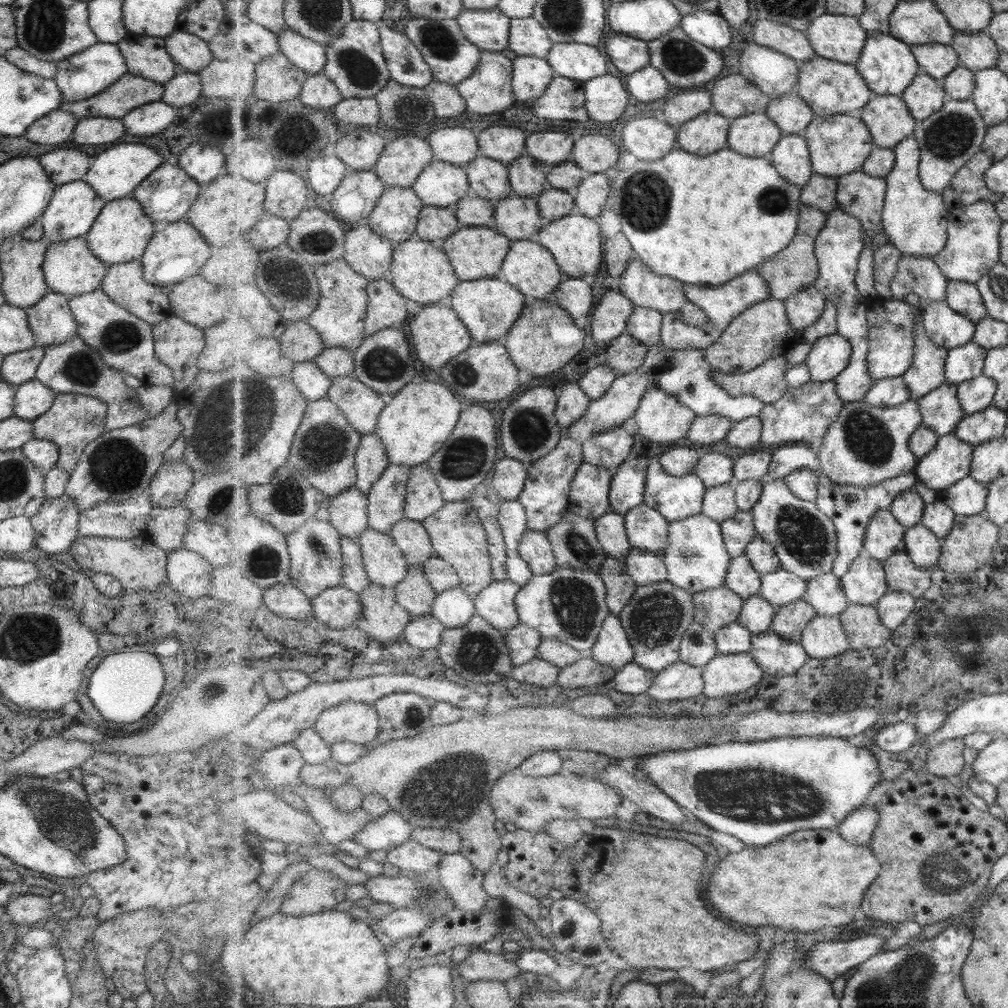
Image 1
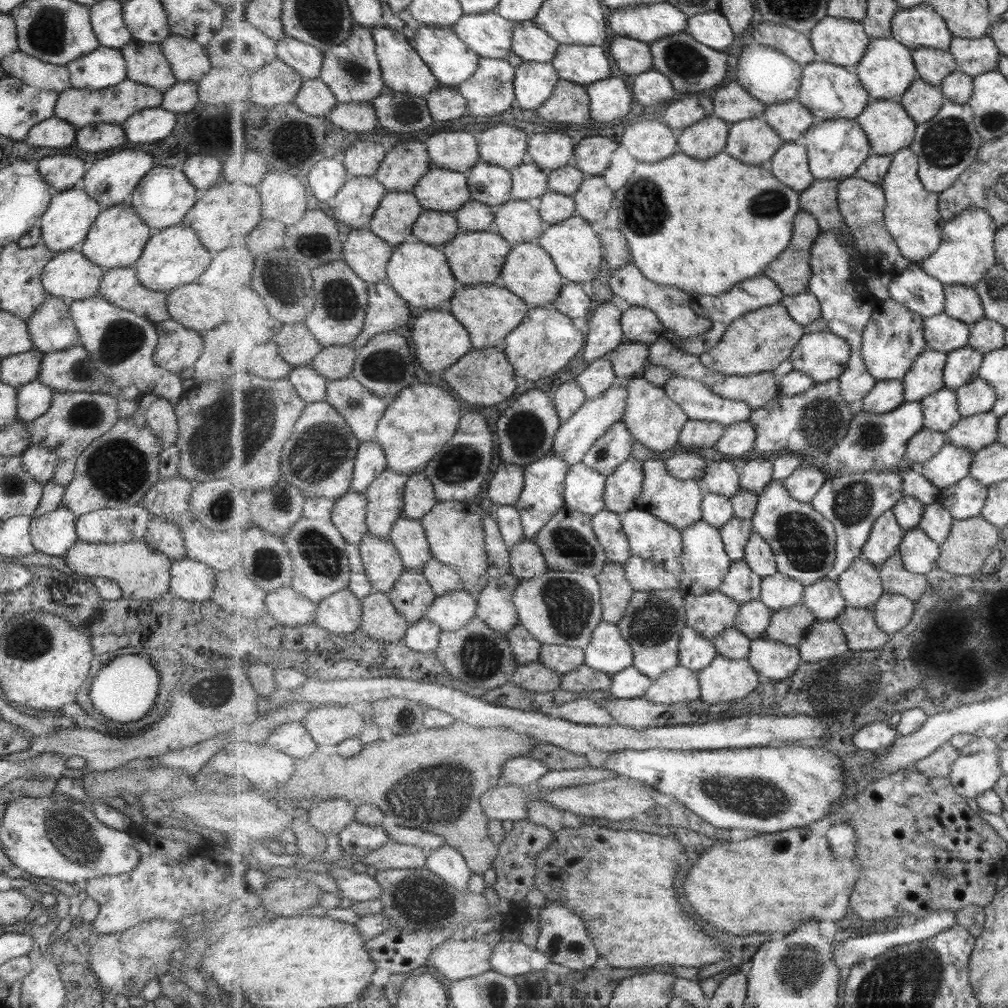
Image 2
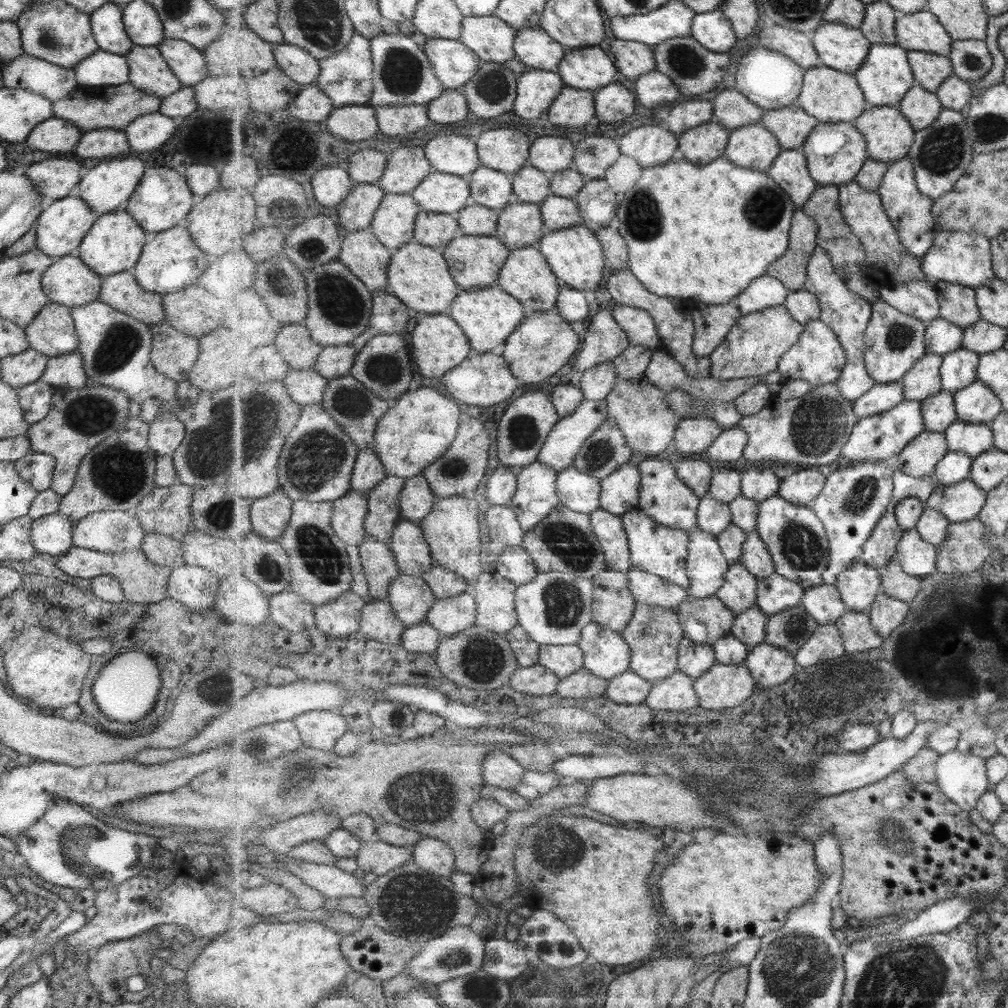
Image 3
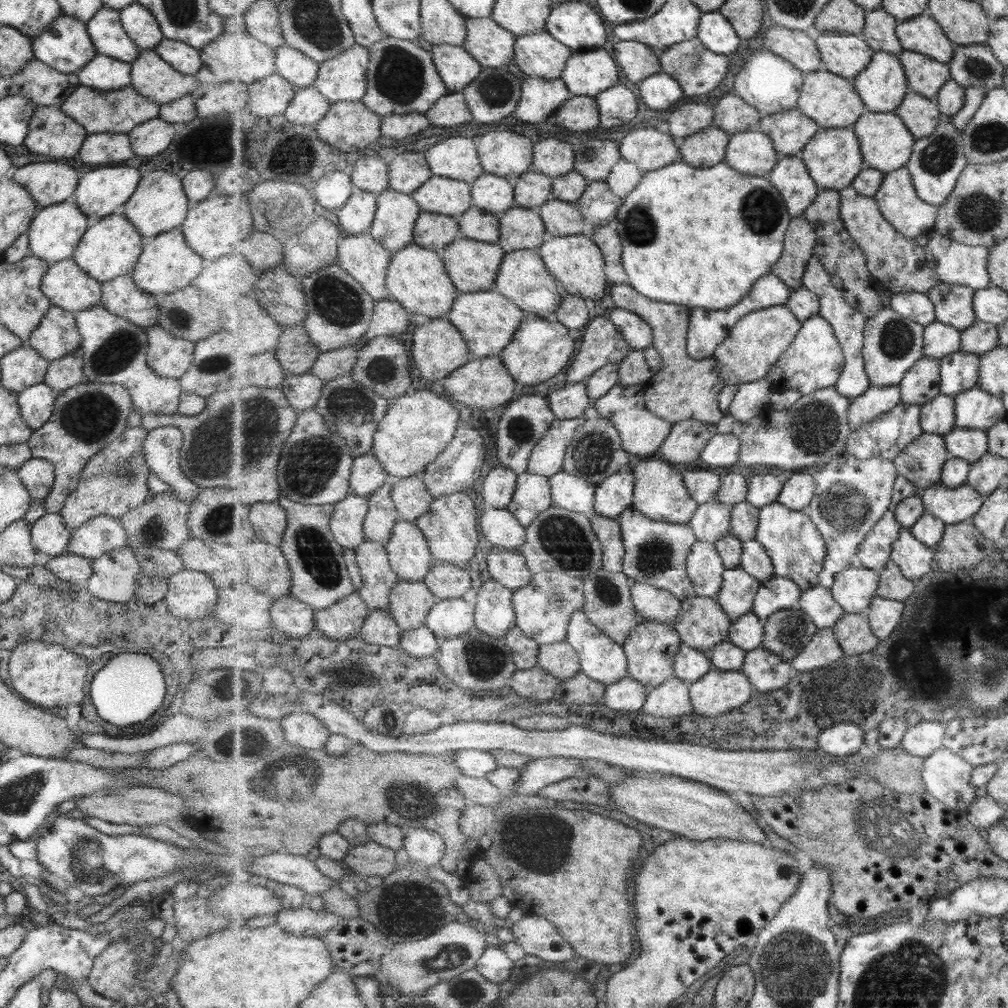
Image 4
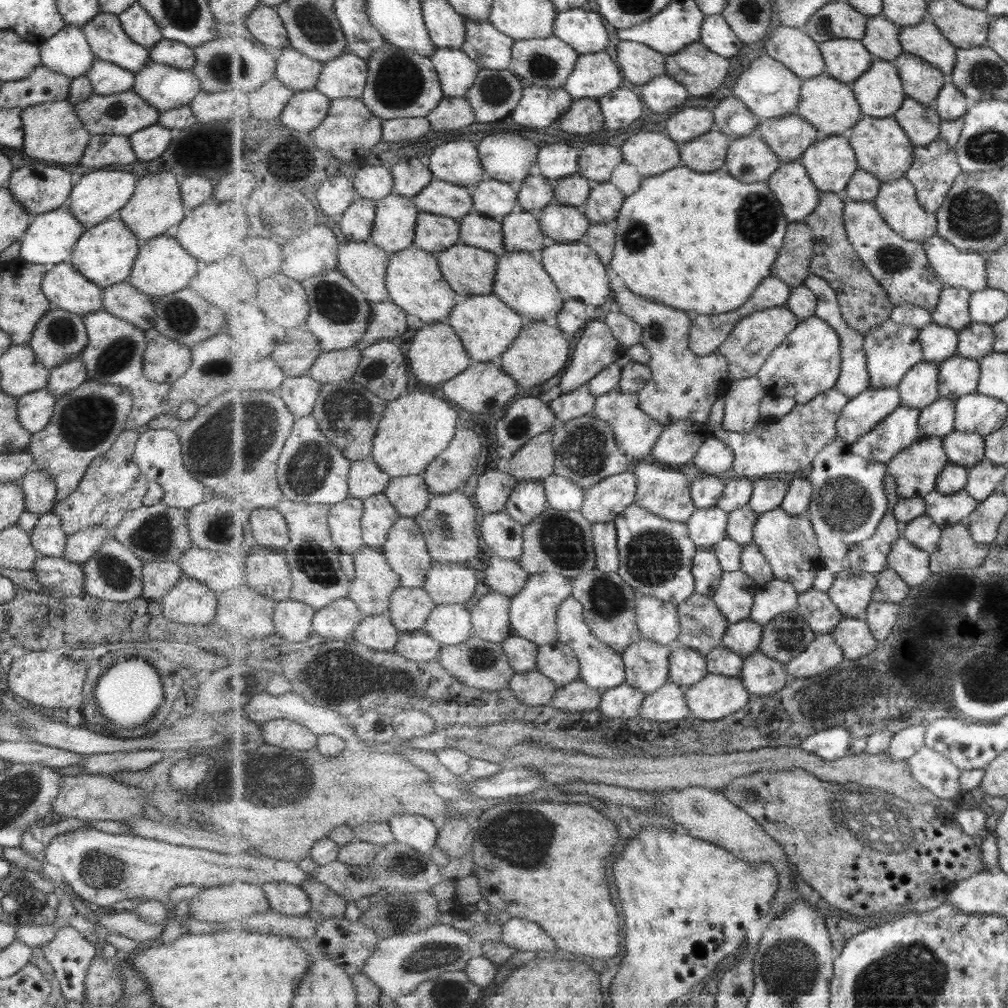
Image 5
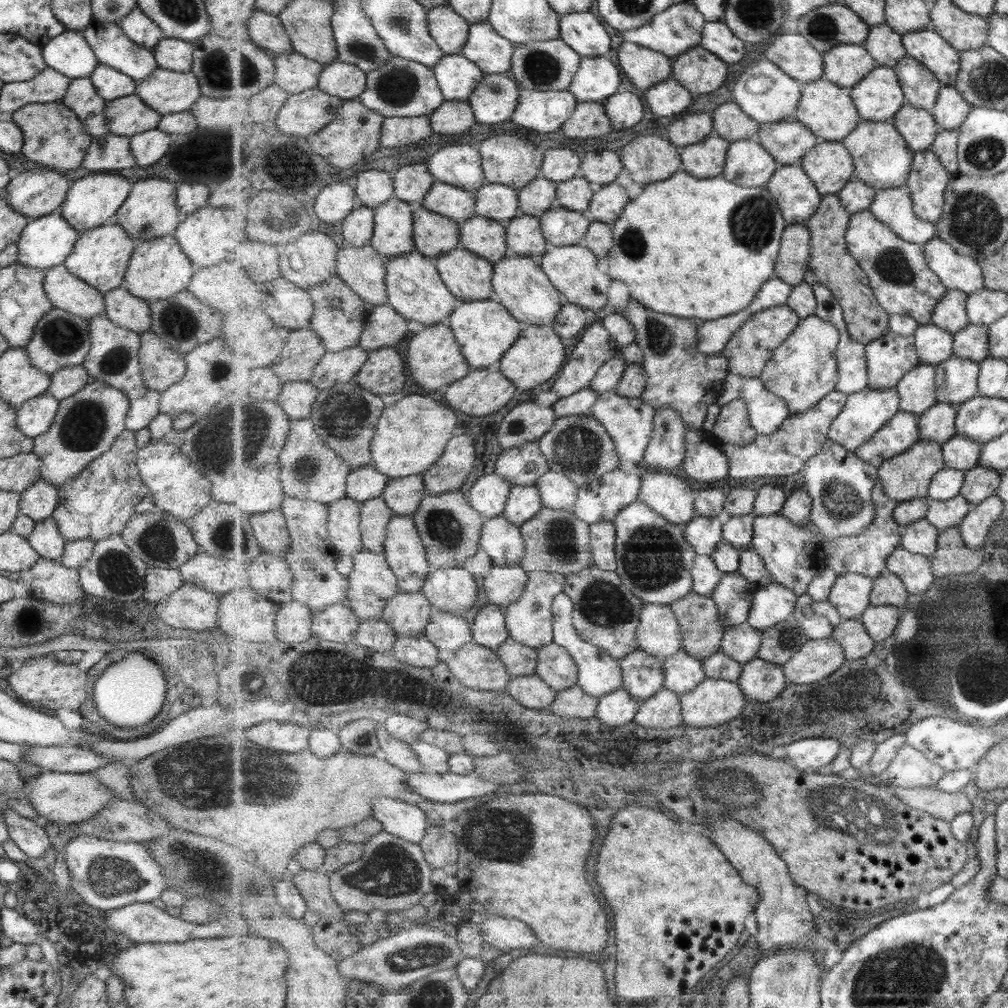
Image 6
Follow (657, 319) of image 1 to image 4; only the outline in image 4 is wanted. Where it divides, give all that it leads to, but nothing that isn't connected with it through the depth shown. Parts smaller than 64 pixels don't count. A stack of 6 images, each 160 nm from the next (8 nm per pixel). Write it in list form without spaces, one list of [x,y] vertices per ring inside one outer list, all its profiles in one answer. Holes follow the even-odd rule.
[[[616,307],[610,313],[610,319],[618,325],[619,332],[630,344],[631,349],[651,347],[654,334],[651,325],[635,312]]]

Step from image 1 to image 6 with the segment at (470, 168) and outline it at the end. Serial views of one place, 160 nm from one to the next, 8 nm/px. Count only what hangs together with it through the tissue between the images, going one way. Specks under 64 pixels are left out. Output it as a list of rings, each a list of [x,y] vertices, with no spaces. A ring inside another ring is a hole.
[[[487,182],[474,192],[476,198],[476,214],[506,223],[517,217],[520,203],[517,190],[506,184]]]

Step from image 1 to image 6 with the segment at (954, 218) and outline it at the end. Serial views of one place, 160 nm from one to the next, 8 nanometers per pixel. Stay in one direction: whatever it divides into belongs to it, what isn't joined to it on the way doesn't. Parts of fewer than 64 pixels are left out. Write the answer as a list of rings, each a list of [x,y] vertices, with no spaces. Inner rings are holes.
[[[939,236],[925,243],[924,249],[928,265],[948,289],[957,289],[970,295],[986,287],[978,259],[959,253],[954,245]]]

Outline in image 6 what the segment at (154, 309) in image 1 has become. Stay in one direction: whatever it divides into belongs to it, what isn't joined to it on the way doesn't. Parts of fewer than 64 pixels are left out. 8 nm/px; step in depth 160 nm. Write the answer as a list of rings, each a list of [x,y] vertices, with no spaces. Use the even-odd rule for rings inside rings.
[[[124,285],[105,292],[104,307],[107,320],[121,328],[141,334],[150,330],[150,310],[147,302],[131,296]]]

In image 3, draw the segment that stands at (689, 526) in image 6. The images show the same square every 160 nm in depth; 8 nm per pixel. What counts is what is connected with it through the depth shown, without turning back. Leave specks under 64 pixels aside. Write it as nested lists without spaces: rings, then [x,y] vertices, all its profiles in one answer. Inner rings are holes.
[[[710,493],[702,497],[698,508],[698,527],[715,536],[722,535],[732,524],[730,503],[724,503]]]

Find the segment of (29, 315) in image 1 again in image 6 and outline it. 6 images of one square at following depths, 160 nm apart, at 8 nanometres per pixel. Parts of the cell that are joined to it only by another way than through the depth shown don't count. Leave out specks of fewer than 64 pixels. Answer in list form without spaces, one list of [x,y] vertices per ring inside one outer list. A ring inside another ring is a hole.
[[[53,307],[37,320],[33,336],[24,349],[33,368],[48,375],[52,375],[61,368],[79,366],[90,349],[88,321]]]

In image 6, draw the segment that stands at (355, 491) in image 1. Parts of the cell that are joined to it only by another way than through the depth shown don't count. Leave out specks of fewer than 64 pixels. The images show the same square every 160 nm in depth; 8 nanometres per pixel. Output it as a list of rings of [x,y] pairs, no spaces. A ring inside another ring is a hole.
[[[347,496],[330,504],[330,539],[339,555],[355,556],[365,550],[361,508],[358,500]]]

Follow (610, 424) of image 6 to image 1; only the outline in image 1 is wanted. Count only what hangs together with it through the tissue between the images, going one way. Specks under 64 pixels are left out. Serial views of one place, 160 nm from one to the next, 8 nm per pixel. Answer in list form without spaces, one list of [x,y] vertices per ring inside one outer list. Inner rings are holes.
[[[649,388],[649,392],[643,396],[642,403],[634,417],[640,435],[652,443],[667,443],[670,445],[683,440],[683,438],[688,438],[687,433],[691,430],[697,418],[698,414],[691,411],[689,406],[660,388]]]

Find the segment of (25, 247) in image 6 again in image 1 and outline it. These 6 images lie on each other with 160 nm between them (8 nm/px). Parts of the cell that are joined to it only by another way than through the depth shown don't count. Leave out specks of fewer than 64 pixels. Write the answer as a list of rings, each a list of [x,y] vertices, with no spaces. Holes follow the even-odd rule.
[[[73,180],[67,184],[56,185],[51,201],[39,218],[42,237],[49,243],[84,237],[104,204],[102,198],[99,198],[84,180]]]

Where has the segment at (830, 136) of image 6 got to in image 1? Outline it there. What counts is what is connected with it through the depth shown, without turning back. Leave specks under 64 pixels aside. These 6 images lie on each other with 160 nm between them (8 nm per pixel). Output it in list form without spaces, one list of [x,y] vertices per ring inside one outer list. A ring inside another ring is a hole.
[[[816,56],[808,61],[800,61],[798,67],[800,79],[795,92],[807,101],[816,115],[848,114],[851,110],[865,107],[875,95],[856,65]]]

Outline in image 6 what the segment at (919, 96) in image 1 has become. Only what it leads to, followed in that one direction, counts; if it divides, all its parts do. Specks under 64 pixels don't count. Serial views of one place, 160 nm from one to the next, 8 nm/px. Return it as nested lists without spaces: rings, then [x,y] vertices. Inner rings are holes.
[[[909,102],[902,106],[892,121],[915,152],[931,148],[940,128],[932,111],[917,108]]]

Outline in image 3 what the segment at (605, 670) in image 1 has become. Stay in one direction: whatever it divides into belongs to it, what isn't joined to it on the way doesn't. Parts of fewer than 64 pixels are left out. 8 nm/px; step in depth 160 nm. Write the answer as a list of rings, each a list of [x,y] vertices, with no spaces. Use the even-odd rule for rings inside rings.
[[[584,666],[574,675],[561,679],[556,692],[565,698],[601,698],[609,687],[609,680],[593,675],[591,670]]]

